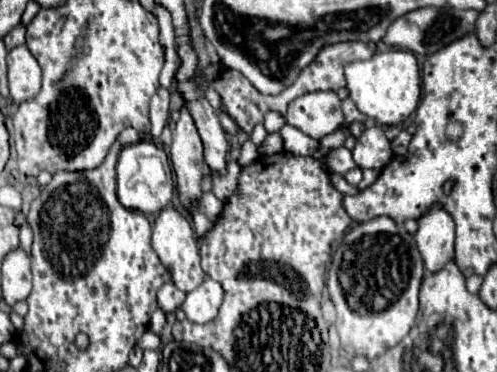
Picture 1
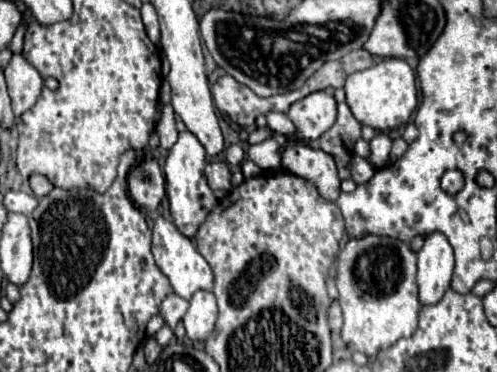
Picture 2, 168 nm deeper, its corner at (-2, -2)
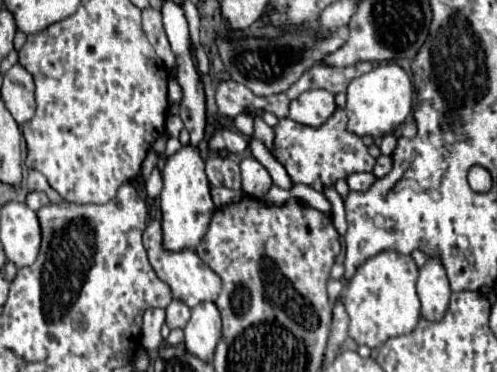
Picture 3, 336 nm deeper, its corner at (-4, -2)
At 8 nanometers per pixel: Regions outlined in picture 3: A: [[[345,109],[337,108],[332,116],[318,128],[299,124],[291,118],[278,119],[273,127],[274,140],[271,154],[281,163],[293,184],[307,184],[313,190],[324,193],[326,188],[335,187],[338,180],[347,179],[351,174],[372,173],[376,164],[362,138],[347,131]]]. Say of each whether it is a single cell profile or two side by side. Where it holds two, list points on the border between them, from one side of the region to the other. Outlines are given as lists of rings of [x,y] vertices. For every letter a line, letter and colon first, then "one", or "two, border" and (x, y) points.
A: one

